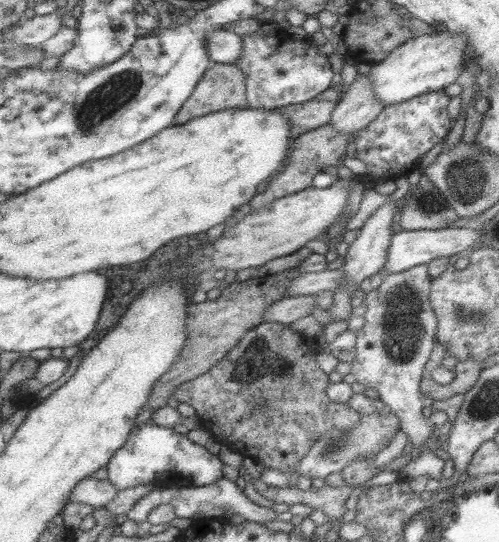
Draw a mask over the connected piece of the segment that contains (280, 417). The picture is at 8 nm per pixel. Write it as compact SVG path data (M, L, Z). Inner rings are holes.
M262 322L250 329L239 344L240 347L230 348L230 353L210 371L181 384L173 394L180 402L192 406L200 418L214 422L214 437L219 442L228 441L243 458L255 457L262 466L290 475L322 433L334 430L344 433L355 427L360 416L347 404L334 403L326 396L328 375L320 370L315 359L316 351L323 346L319 334L305 337L286 324ZM255 338L262 340L277 358L290 362L290 366L280 374L264 374L264 380L237 382L232 379L232 369ZM258 401L264 404L254 411Z

